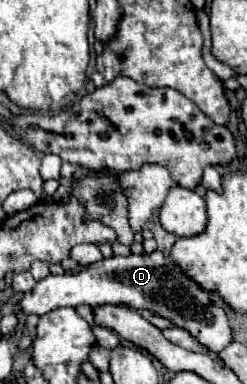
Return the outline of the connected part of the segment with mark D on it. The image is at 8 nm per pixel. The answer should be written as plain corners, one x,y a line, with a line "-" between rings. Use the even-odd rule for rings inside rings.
152,252
146,256
114,256
104,258
92,266
80,268
80,272
66,272
64,276
48,276
36,282
34,290
24,294
18,300
20,310
28,314
46,314
50,310
62,306
102,306
102,304
122,304
130,308
148,308
156,314
172,320
176,326
188,330
202,346
206,346
212,354
218,354
226,348
230,338
230,324
222,308
214,306
208,292
204,292
198,284
194,284
182,270
162,252

